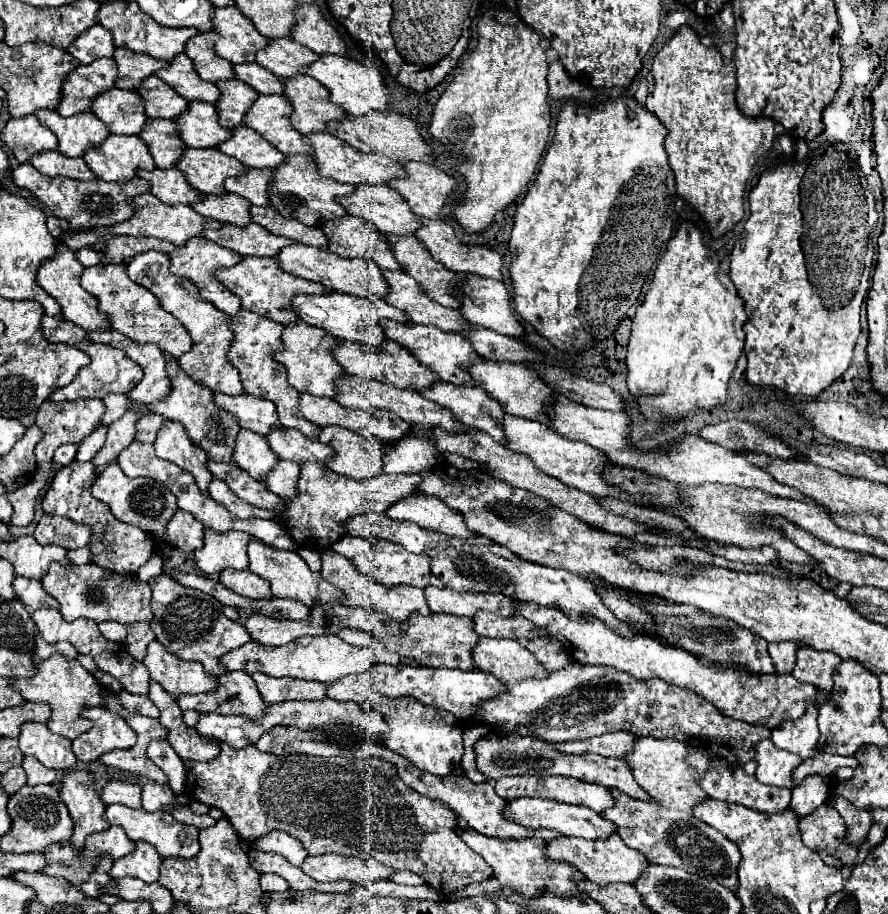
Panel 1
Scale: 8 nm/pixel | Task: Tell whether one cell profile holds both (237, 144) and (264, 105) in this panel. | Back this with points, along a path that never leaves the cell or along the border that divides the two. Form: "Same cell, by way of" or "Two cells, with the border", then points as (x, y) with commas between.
Two cells, with the border (242, 124), (259, 133), (268, 143), (271, 143), (278, 151), (284, 153), (285, 156)

